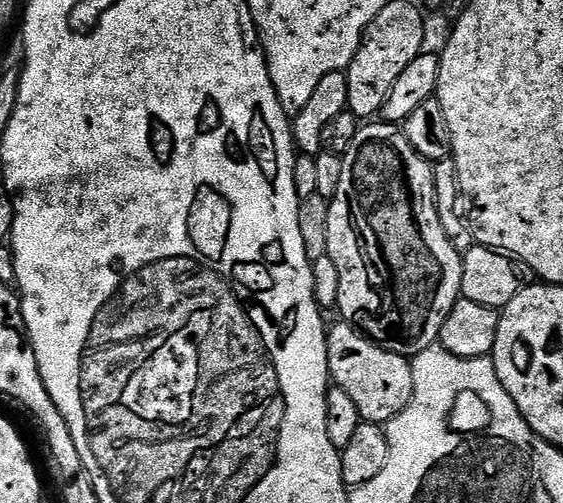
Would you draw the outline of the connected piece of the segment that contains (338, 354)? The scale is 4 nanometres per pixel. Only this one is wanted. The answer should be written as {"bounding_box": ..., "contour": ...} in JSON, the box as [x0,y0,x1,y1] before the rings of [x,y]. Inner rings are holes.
{"bounding_box":[328,323,413,426],"contour":[[[348,323],[328,330],[329,375],[332,384],[351,397],[362,422],[384,426],[411,403],[413,367],[410,358],[387,351]]]}

